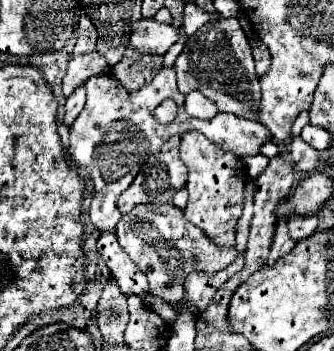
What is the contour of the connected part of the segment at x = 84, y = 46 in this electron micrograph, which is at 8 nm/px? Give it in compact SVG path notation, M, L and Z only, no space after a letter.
M83 16L79 20L79 30L77 30L79 38L77 38L77 44L75 44L75 54L89 54L95 50L95 42L97 42L97 30L95 26L91 24L91 20L87 16Z

